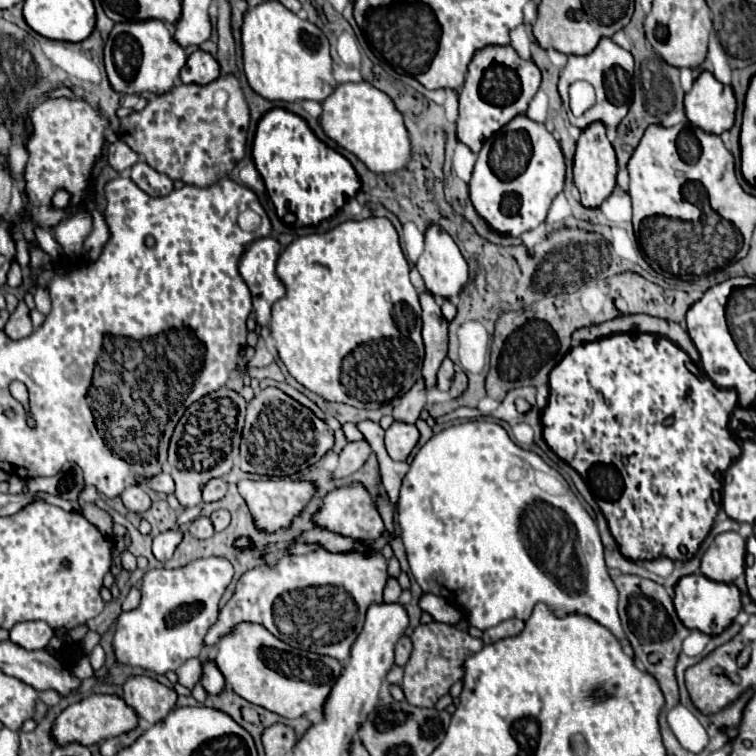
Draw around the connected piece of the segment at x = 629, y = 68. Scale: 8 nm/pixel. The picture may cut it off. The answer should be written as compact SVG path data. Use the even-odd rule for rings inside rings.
M603 37L599 41L599 45L589 55L569 55L567 67L563 69L563 73L559 77L559 93L561 93L563 105L567 109L569 121L579 129L585 129L593 121L601 121L607 127L617 127L621 123L621 119L627 115L627 109L629 109L629 103L631 103L631 79L633 79L634 66L633 55L607 37ZM575 81L587 81L595 89L595 103L581 117L575 117L569 111L569 87Z

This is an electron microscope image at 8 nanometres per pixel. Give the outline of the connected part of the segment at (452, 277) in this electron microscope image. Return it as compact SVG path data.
M429 225L425 231L425 251L415 263L425 287L433 295L453 297L459 295L467 283L467 263L451 239L451 235L439 225Z

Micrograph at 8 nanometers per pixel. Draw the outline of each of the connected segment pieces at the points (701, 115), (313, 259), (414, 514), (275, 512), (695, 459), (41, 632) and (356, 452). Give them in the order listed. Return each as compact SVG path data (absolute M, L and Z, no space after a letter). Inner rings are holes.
M703 71L695 79L691 91L685 93L687 119L707 133L721 135L731 129L735 109L737 101L731 85L719 83L709 71Z
M367 217L361 221L345 221L333 227L327 233L313 233L313 235L303 235L297 237L291 245L283 249L277 261L277 275L285 283L285 297L279 299L273 305L273 317L269 323L271 335L275 339L275 347L279 353L279 359L287 367L287 371L307 389L319 393L327 401L337 401L337 403L347 403L359 409L379 409L387 403L391 403L397 397L403 397L411 385L421 377L421 367L423 367L423 339L421 339L421 307L419 307L419 297L415 287L411 285L409 279L409 263L401 251L399 245L399 235L393 227L393 223L385 217Z
M475 419L475 421L451 425L451 427L443 429L441 433L435 433L417 451L417 455L413 457L413 461L409 465L407 475L403 477L399 501L397 501L397 521L401 527L403 545L407 549L411 573L417 579L423 593L433 593L433 595L439 595L447 601L453 599L467 613L467 617L469 617L467 621L473 627L485 631L505 619L515 619L515 617L521 621L527 621L533 605L543 601L559 617L565 613L583 613L583 615L595 619L597 623L601 623L603 627L607 627L615 637L625 637L625 633L621 629L619 615L617 615L617 589L615 589L615 585L607 573L607 565L603 561L603 545L601 545L601 537L599 537L599 529L597 529L595 521L589 517L589 513L585 511L585 507L581 505L577 495L571 491L569 483L555 469L551 469L537 453L525 451L519 445L515 445L501 425L491 423L491 421L483 421L483 419Z
M261 479L261 481L239 481L239 493L249 505L249 513L255 521L255 527L267 533L275 533L279 529L285 529L293 523L293 519L305 509L305 505L315 495L315 483L313 481L301 481L301 479Z
M615 333L615 335L597 339L591 343L581 343L573 347L563 357L563 361L559 361L559 365L555 365L555 369L549 373L549 403L541 411L543 437L547 445L583 477L583 481L591 489L597 505L601 507L605 515L621 553L633 561L659 559L659 557L669 557L673 561L689 561L699 549L701 541L707 537L713 525L713 519L717 515L721 475L727 471L727 467L733 461L739 459L739 453L741 453L739 443L735 441L735 437L731 437L731 431L729 431L729 417L733 413L733 407L737 407L735 391L715 387L707 375L703 375L701 379L699 375L693 373L693 369L689 369L689 363L691 363L691 357L663 335L641 333L633 337L631 333Z
M23 621L19 625L13 625L9 635L13 643L33 651L33 649L43 649L55 633L45 621Z
M365 439L347 443L347 447L339 455L339 465L335 469L335 477L339 479L339 477L353 475L355 471L359 471L365 465L369 455L371 455L371 445Z

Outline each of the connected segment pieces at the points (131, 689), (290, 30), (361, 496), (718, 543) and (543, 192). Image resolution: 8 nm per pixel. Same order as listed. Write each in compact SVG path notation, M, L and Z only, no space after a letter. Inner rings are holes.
M133 675L127 677L123 685L123 699L137 711L137 715L147 723L157 723L175 707L177 693L167 685L147 677L147 675Z
M265 1L245 13L241 41L247 81L261 97L269 101L325 101L335 91L327 37L319 27L299 19L279 1Z
M359 483L331 491L323 501L323 509L315 515L315 521L333 533L353 537L353 539L379 539L381 531L385 529L383 519L381 519L379 511L375 509L371 495Z
M733 531L719 533L701 557L701 573L711 581L737 581L745 573L745 539Z
M517 115L483 143L469 181L469 193L475 211L495 231L519 237L545 221L553 197L563 189L563 181L565 159L559 141L547 131L545 123Z

